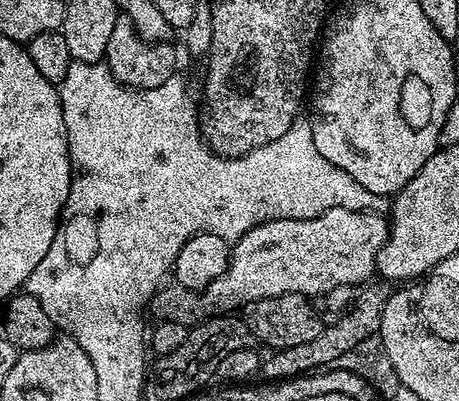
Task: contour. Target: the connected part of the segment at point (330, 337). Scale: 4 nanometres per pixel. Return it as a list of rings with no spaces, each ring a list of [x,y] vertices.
[[[380,279],[367,284],[359,290],[361,292],[351,305],[348,315],[338,318],[333,324],[325,324],[322,333],[314,338],[313,341],[308,341],[303,345],[279,348],[271,352],[269,354],[271,357],[266,357],[261,362],[261,376],[268,381],[279,381],[331,366],[335,358],[342,357],[347,350],[354,349],[354,346],[364,341],[366,337],[379,334],[382,311],[386,307],[386,301],[391,297],[393,290],[393,284],[389,280]]]

